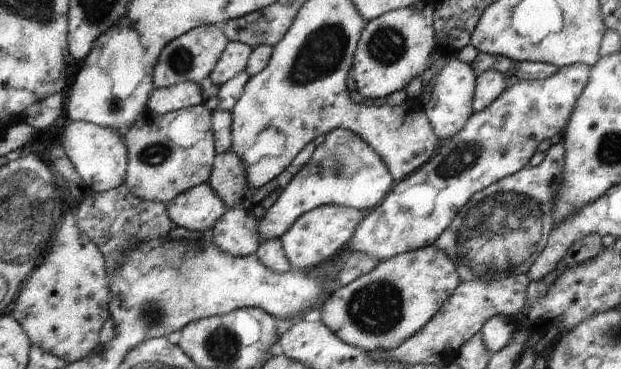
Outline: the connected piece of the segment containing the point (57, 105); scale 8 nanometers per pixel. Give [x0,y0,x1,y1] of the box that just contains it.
[22,92,66,133]

